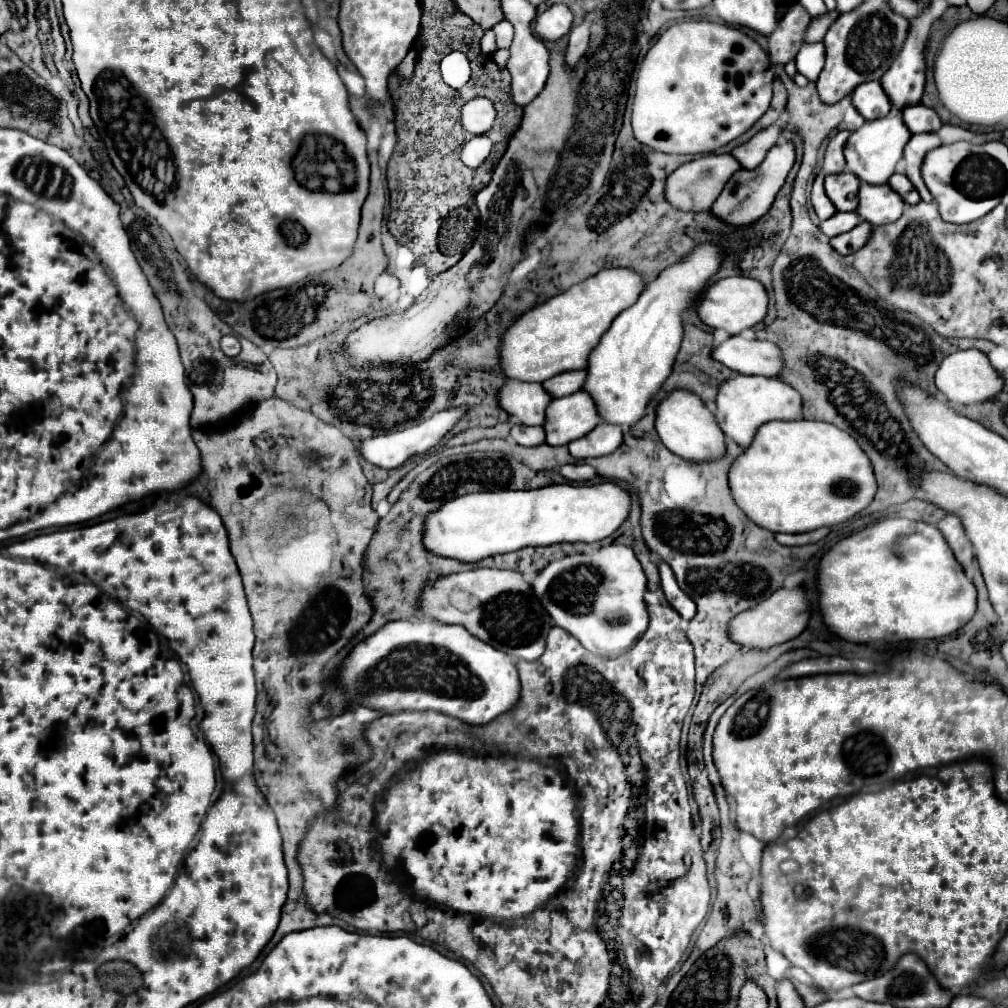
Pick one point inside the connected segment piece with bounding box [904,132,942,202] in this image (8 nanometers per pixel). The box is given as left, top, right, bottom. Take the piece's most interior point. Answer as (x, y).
(920, 144)

